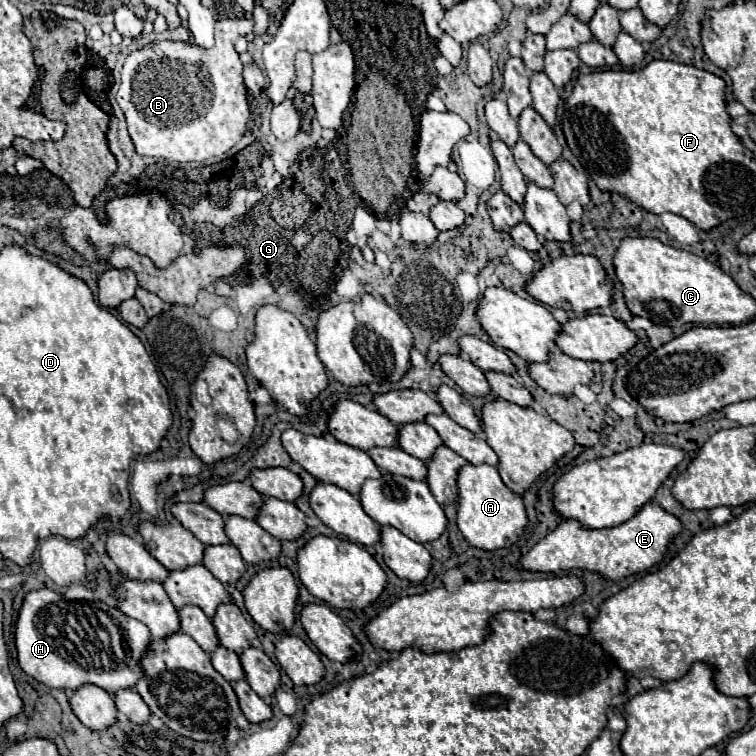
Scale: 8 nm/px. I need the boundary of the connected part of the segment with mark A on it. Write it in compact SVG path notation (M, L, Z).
M466 463L458 471L458 529L472 547L494 551L500 547L510 547L518 541L518 535L526 527L526 509L522 497L510 491L496 467L492 465L470 465Z

